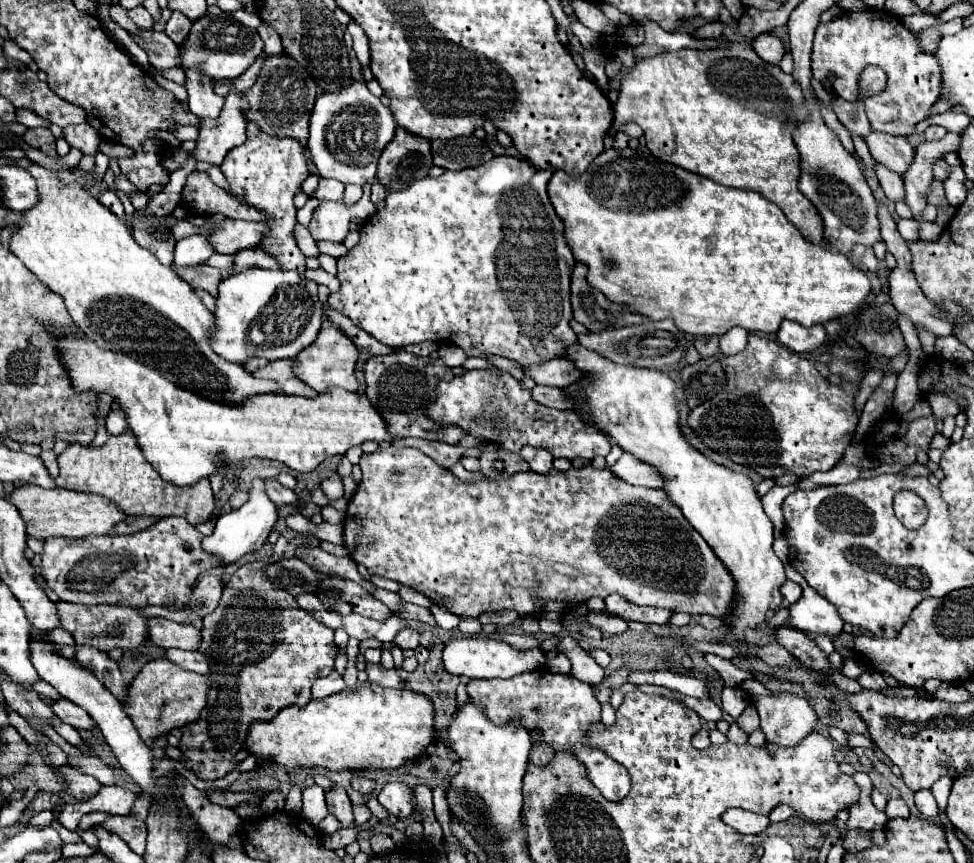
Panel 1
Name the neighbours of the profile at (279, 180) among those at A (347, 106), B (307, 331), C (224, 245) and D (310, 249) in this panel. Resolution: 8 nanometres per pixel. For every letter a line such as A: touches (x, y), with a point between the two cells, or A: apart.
A: touches (308, 153)
B: touches (293, 271)
C: touches (267, 233)
D: touches (296, 242)

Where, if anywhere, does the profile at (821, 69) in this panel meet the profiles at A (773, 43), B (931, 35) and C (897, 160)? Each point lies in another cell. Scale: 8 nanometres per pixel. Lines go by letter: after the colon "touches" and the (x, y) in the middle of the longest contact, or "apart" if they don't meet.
A: apart
B: touches (923, 49)
C: touches (888, 133)

